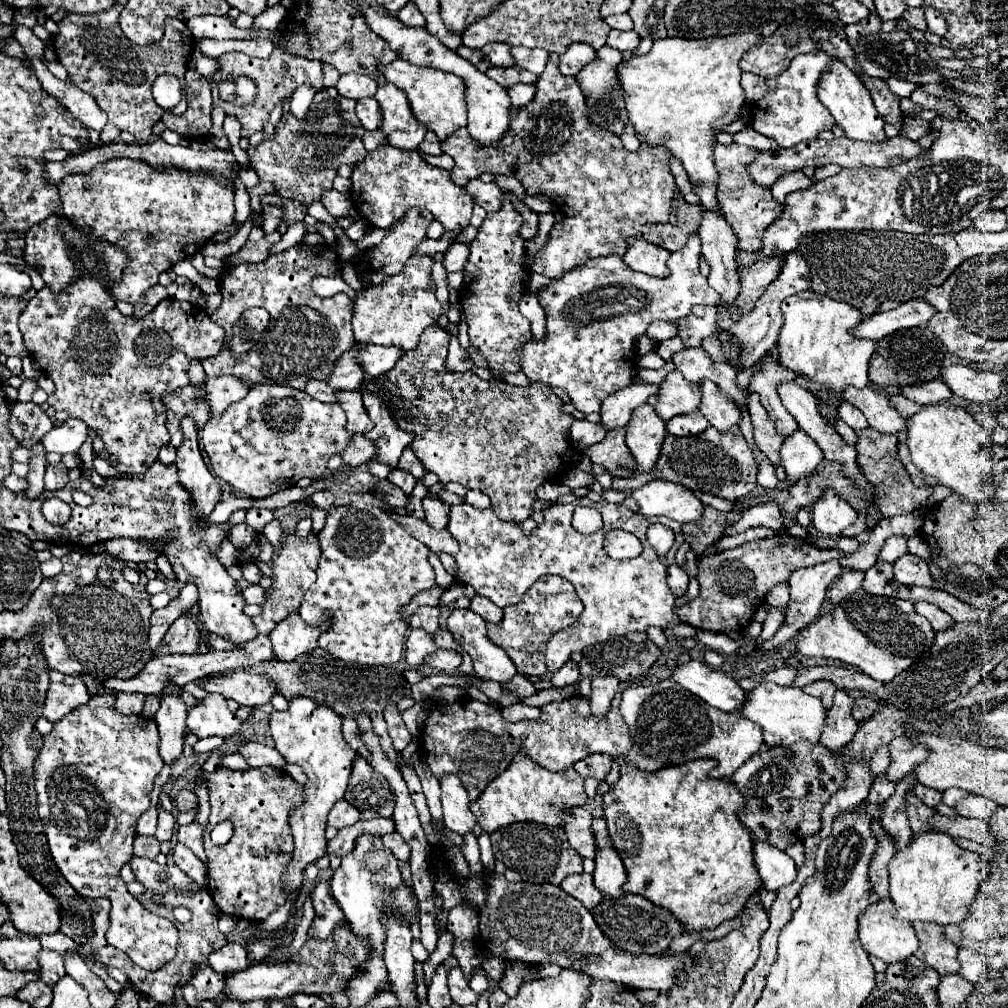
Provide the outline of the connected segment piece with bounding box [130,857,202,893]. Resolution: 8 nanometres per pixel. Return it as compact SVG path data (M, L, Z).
M134 857L130 863L132 863L136 881L142 883L150 891L164 893L174 887L176 887L176 891L184 891L184 893L202 891L202 887L198 887L196 881L188 879L188 875L175 864L167 864L162 867L156 861L146 859L146 857Z

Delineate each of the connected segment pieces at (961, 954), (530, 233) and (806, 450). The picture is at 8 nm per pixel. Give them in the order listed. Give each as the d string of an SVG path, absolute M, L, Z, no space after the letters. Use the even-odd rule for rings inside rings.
M960 949L958 951L958 961L962 965L960 975L964 979L968 979L970 983L982 983L984 971L986 971L986 963L980 959L980 955L974 949Z
M512 195L512 205L516 205L516 211L520 211L520 215L524 219L520 235L524 237L524 241L532 241L538 235L538 213L532 211L530 207L526 207L516 195Z
M800 429L780 447L780 465L786 469L788 485L812 475L822 459L824 455L820 453L820 447Z

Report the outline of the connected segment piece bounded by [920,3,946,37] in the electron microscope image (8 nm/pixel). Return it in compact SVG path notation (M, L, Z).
M920 5L924 9L924 15L926 15L926 21L928 21L928 29L932 33L936 33L938 37L944 37L946 33L946 23L944 23L944 17L934 9L934 7L928 7L928 5Z

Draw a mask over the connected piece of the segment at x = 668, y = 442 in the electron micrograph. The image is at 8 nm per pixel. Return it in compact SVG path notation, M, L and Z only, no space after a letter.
M708 427L704 433L696 437L666 435L660 449L660 457L652 471L638 473L630 479L618 479L618 481L614 479L612 487L640 489L648 481L666 479L666 481L682 483L692 491L702 491L724 499L742 499L756 489L756 473L758 473L758 463L738 427L732 427L732 431L724 431L724 433L718 433L714 427Z

